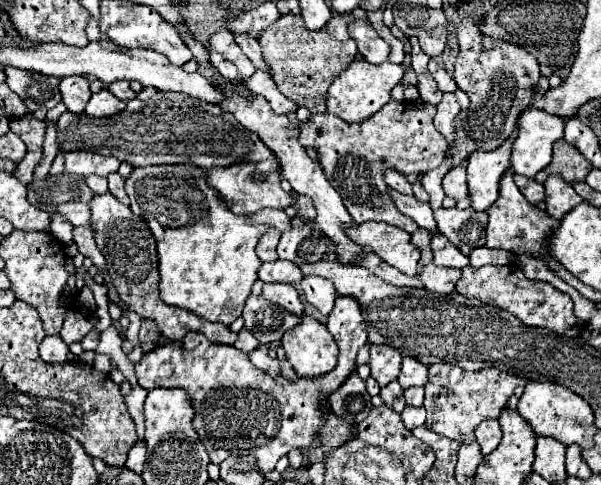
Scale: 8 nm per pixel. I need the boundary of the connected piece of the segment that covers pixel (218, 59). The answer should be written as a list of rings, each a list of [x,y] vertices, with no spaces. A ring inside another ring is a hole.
[[[211,53],[211,63],[217,67],[217,71],[219,71],[225,79],[237,79],[237,69],[235,69],[235,65],[231,65],[229,61],[225,61],[219,53]]]

